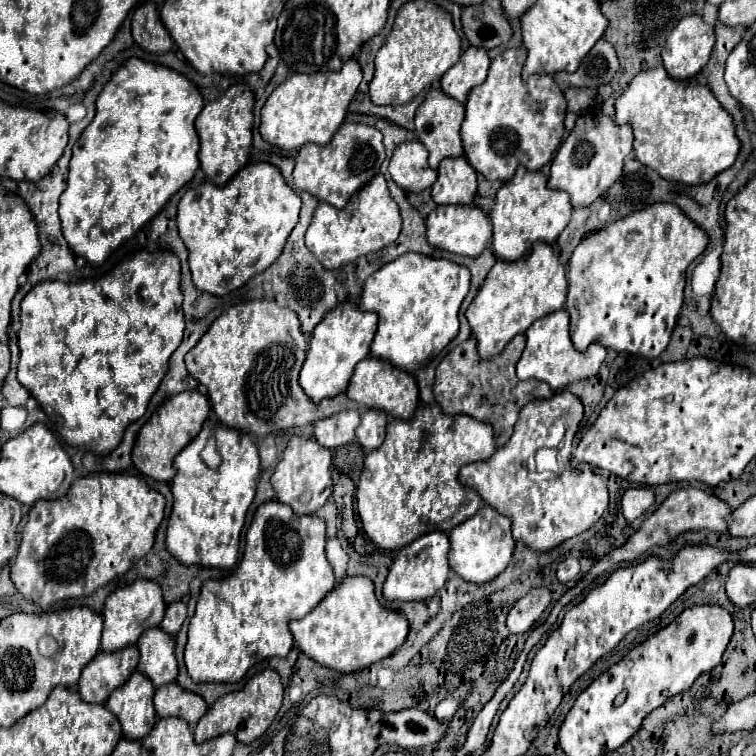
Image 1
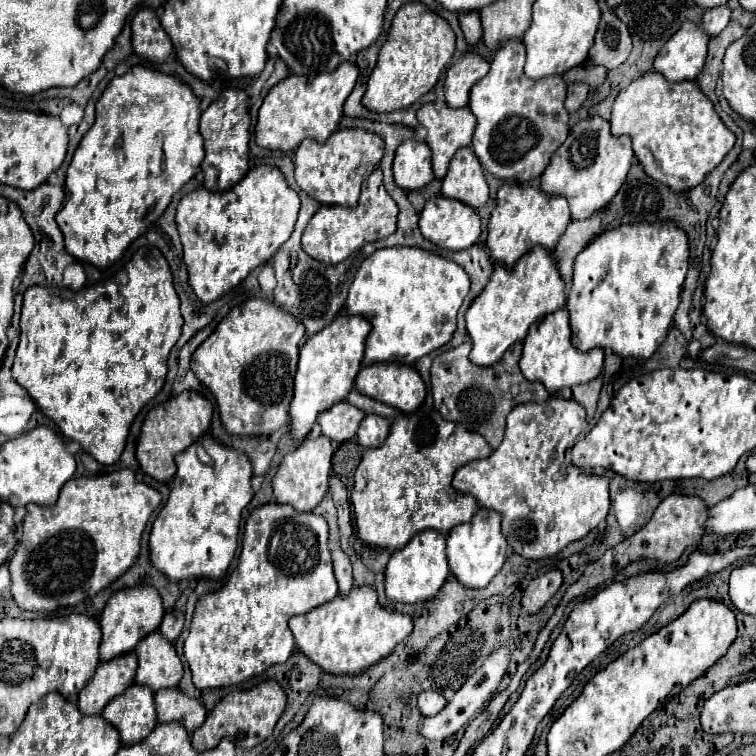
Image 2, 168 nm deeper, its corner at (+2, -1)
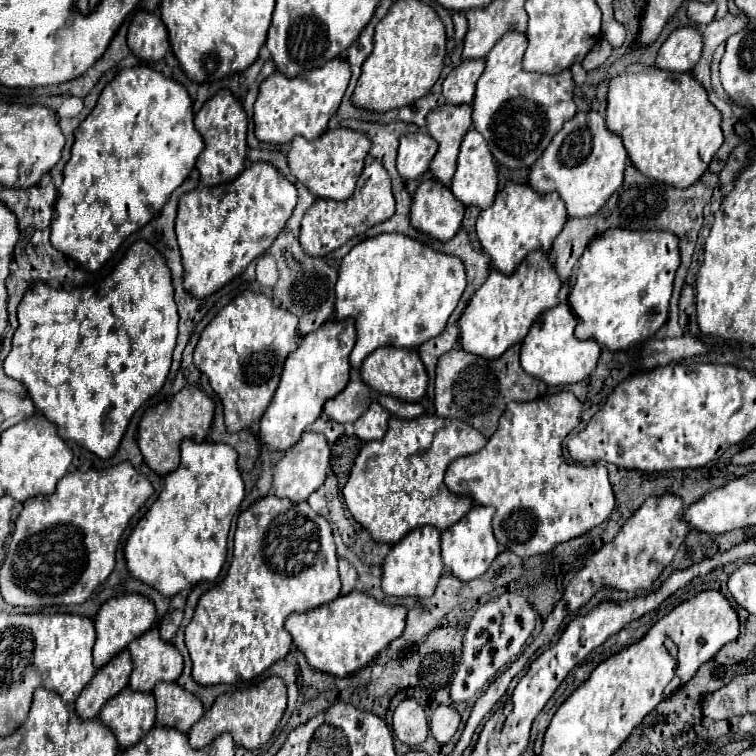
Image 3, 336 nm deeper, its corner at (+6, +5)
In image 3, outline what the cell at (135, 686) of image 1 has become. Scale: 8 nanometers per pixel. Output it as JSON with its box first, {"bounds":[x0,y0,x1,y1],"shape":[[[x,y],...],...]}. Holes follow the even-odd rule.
{"bounds":[98,688,154,750],"shape":[[[124,688],[114,700],[102,706],[98,718],[116,734],[122,750],[130,748],[154,728],[154,696]]]}

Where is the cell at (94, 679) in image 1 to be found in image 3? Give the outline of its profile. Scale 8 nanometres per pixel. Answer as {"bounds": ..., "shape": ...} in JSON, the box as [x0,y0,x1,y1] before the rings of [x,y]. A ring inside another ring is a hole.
{"bounds":[76,650,132,720],"shape":[[[128,650],[112,658],[104,668],[96,670],[92,682],[82,690],[76,700],[76,714],[80,720],[92,720],[98,716],[100,708],[114,698],[122,688],[128,686],[128,678],[132,672],[132,660]]]}

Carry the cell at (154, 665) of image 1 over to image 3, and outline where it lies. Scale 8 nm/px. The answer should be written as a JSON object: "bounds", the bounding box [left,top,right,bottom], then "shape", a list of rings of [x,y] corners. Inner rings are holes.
{"bounds":[130,628,182,692],"shape":[[[158,628],[148,630],[142,638],[130,642],[134,670],[130,674],[130,688],[138,692],[152,692],[156,682],[174,682],[182,672],[182,656],[170,642],[162,642]]]}

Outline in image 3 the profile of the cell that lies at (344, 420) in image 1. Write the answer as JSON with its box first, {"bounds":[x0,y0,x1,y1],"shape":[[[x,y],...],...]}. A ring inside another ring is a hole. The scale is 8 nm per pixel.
{"bounds":[324,380,372,424],"shape":[[[354,380],[354,382],[348,382],[348,386],[338,396],[326,402],[324,414],[328,418],[334,418],[336,422],[352,424],[358,420],[360,414],[364,414],[370,402],[372,402],[370,388],[362,380]]]}

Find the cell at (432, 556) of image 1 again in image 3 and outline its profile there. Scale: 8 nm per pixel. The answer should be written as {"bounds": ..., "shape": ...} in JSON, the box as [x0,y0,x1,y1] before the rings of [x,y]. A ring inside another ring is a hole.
{"bounds":[382,526,444,596],"shape":[[[434,526],[412,530],[402,542],[396,542],[382,566],[382,590],[390,596],[432,596],[442,576],[444,564],[440,558],[440,532]]]}

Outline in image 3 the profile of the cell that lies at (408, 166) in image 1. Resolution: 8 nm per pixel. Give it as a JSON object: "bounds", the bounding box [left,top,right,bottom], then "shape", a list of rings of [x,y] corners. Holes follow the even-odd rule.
{"bounds":[398,132,438,180],"shape":[[[414,132],[400,138],[398,148],[398,172],[404,180],[422,178],[428,172],[428,166],[438,150],[438,142],[426,132]]]}

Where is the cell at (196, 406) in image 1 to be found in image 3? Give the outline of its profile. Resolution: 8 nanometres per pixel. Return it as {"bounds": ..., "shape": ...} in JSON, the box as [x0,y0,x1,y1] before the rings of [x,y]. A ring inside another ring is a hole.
{"bounds":[138,386,214,474],"shape":[[[184,386],[170,402],[163,401],[146,410],[138,426],[138,446],[146,464],[158,474],[170,474],[180,464],[180,442],[184,438],[204,442],[214,418],[214,400],[198,386]]]}

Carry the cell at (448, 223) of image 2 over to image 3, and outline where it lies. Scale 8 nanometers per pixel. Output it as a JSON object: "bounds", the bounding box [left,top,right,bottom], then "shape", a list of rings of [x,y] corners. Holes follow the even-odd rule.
{"bounds":[410,178,464,242],"shape":[[[428,178],[418,186],[410,206],[410,224],[416,230],[446,242],[460,230],[462,218],[464,204],[440,180]]]}

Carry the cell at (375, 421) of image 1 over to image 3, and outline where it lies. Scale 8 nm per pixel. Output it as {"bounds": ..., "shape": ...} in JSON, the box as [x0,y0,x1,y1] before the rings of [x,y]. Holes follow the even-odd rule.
{"bounds":[354,402,390,440],"shape":[[[372,402],[370,408],[354,422],[354,434],[360,440],[382,440],[386,434],[390,412],[380,406],[380,402]]]}

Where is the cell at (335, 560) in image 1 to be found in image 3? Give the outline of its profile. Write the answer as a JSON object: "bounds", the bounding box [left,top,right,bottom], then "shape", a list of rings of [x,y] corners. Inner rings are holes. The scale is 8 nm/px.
{"bounds":[340,558,358,594],"shape":[[[340,558],[340,580],[342,580],[342,594],[350,594],[356,588],[356,580],[358,580],[356,568],[342,558]]]}

